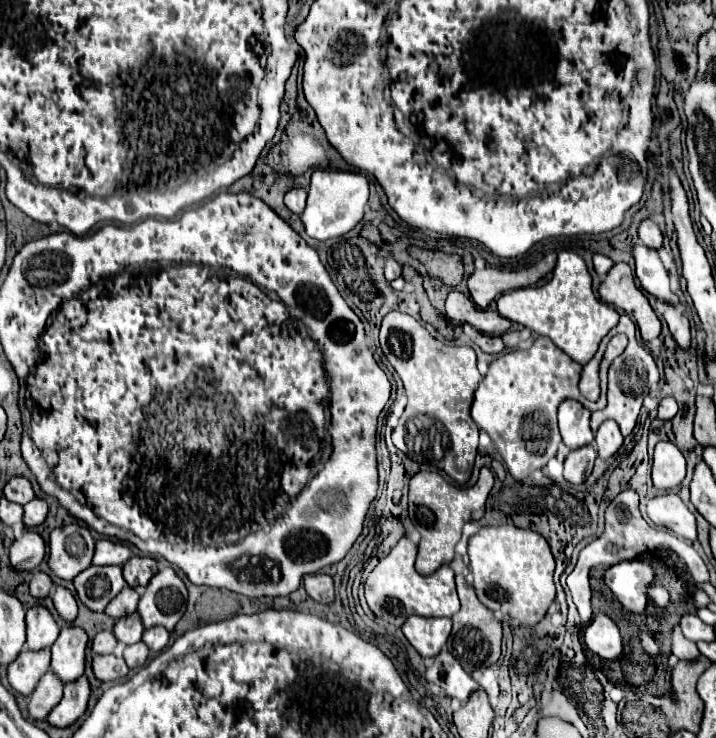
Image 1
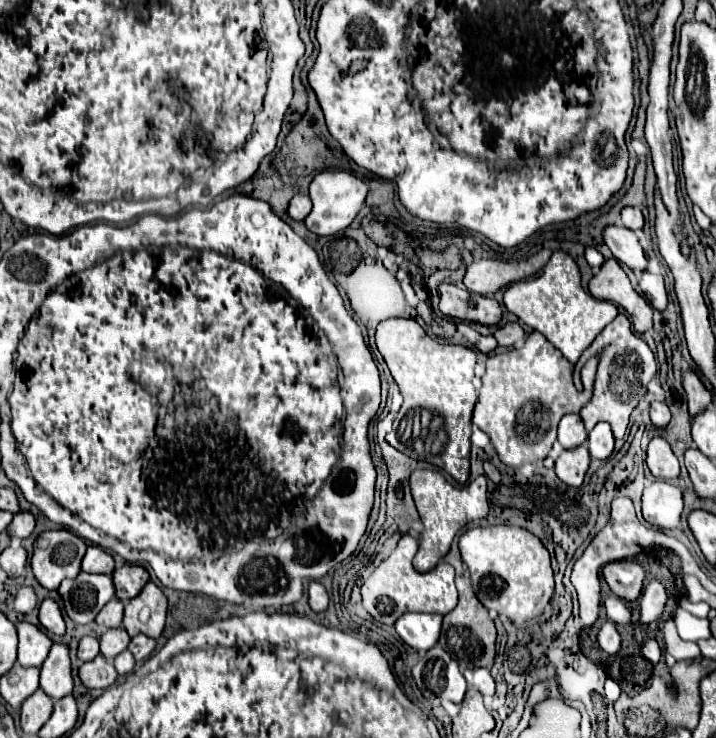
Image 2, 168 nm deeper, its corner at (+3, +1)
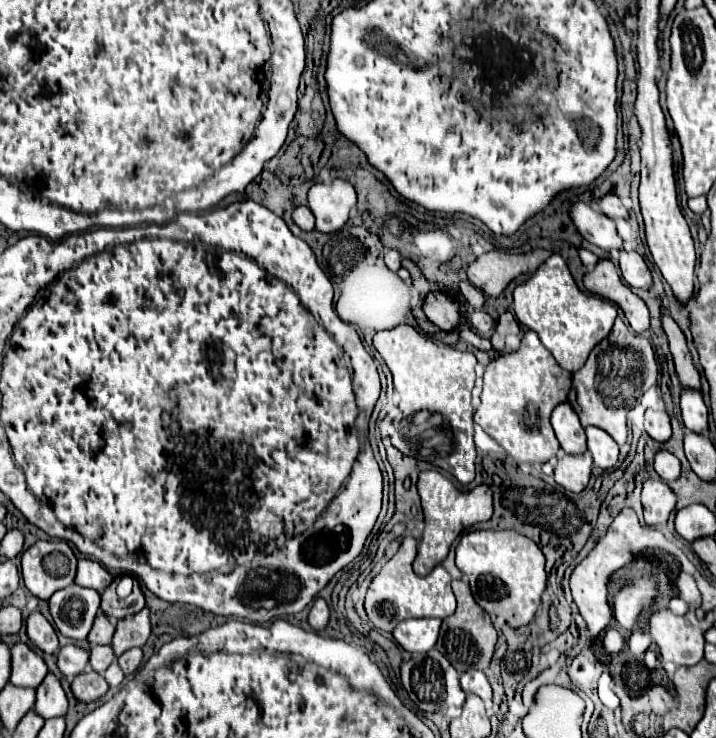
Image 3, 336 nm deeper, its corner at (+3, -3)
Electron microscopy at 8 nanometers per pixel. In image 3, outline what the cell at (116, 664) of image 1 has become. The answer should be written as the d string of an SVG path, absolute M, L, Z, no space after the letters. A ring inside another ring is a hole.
M84 671L82 675L76 675L72 681L72 693L84 703L100 699L102 695L106 695L106 691L108 691L108 683L104 675L96 671Z

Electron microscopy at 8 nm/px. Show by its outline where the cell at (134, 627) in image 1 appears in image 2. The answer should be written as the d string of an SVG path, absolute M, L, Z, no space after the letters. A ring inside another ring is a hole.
M124 627L118 629L108 629L104 631L104 635L100 637L100 655L106 661L112 661L118 653L122 653L130 643L128 633L124 631Z

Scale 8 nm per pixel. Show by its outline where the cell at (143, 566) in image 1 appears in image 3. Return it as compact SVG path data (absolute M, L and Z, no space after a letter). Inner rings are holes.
M116 577L110 587L104 591L102 595L102 611L110 617L110 619L122 619L122 617L128 617L128 615L134 615L138 609L142 609L146 605L144 601L144 593L140 589L140 583L138 579L134 579L134 589L128 597L120 599L118 593L116 593L116 585L118 585L120 577Z

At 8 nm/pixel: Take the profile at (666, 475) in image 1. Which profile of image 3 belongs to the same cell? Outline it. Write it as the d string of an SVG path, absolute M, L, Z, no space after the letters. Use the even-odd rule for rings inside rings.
M660 449L660 451L656 453L656 457L654 457L654 469L656 469L656 473L658 473L666 483L676 481L676 479L680 477L680 471L682 471L680 461L678 461L670 451L666 451L666 449Z

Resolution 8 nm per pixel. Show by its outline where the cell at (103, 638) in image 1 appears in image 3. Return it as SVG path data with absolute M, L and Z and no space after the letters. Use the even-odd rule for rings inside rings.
M76 645L60 647L58 649L58 669L68 679L84 673L86 669L90 669L90 651L76 647Z

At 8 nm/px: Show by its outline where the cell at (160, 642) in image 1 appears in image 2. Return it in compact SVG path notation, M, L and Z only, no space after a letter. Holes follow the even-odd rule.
M138 635L138 637L130 639L128 651L134 655L136 661L144 661L144 659L150 657L150 653L154 651L154 647L156 647L156 639L150 639L146 635Z

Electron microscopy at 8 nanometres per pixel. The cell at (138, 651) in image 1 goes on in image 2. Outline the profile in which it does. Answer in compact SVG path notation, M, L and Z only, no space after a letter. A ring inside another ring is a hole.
M122 651L122 653L114 659L114 669L118 671L120 677L126 677L128 673L132 673L132 671L134 671L134 665L136 665L136 661L134 661L134 657L132 657L130 651Z

